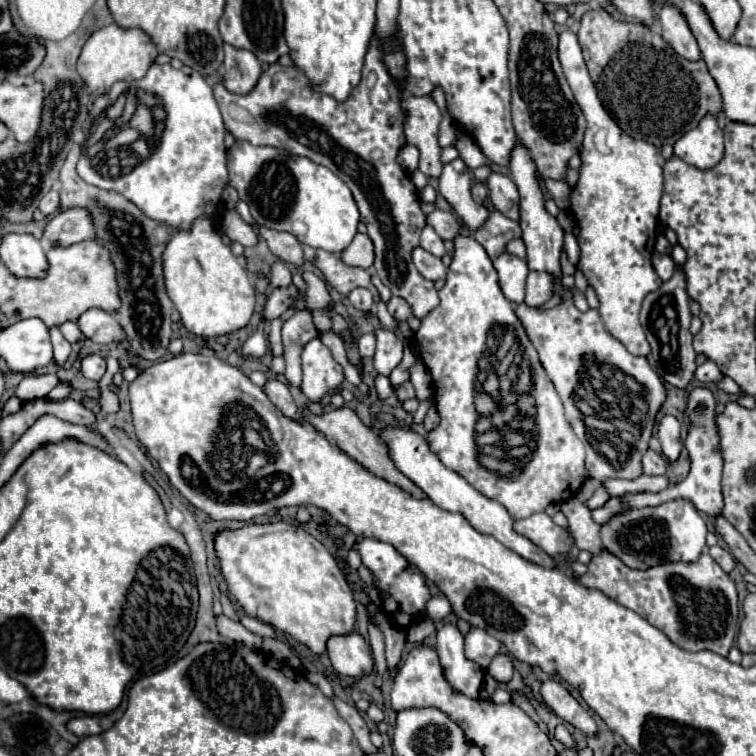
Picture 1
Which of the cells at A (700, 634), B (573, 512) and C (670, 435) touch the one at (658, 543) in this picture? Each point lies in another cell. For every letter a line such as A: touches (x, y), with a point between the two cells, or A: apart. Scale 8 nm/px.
A: touches (652, 565)
B: touches (601, 536)
C: apart

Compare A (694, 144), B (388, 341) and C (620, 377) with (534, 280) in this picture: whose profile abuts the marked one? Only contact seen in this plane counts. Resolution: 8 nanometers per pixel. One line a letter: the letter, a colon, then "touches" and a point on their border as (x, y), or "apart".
A: apart
B: apart
C: touches (530, 305)

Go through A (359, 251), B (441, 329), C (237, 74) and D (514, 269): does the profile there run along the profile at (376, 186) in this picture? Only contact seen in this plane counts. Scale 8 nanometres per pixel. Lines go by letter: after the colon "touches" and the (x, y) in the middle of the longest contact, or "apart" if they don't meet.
A: touches (374, 250)
B: touches (434, 307)
C: touches (246, 93)
D: apart

